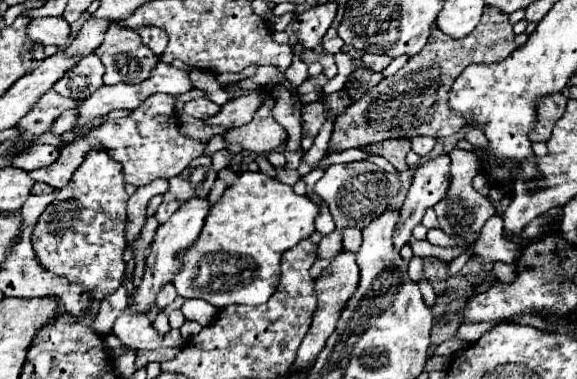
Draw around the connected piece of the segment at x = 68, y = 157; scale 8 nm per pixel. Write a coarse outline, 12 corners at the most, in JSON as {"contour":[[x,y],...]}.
{"contour":[[151,95],[61,147],[31,179],[67,185],[103,145],[125,183],[179,175],[205,143],[179,133],[173,95]]}

